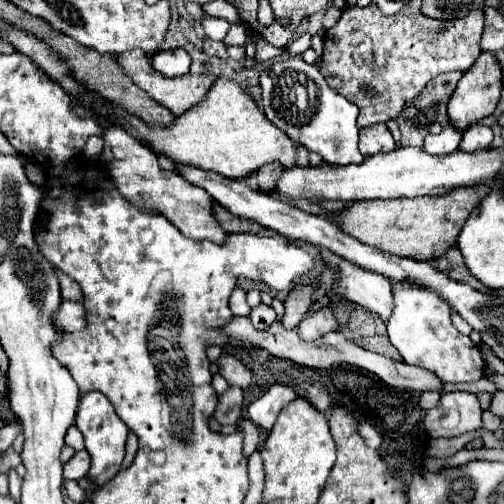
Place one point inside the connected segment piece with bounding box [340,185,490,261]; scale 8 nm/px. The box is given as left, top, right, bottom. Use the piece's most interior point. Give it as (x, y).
(424, 228)

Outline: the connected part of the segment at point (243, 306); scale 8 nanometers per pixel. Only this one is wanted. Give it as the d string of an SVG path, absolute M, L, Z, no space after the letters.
M234 289L232 297L230 297L230 309L234 315L240 315L240 317L248 317L248 313L252 311L250 305L246 303L246 291L244 289Z

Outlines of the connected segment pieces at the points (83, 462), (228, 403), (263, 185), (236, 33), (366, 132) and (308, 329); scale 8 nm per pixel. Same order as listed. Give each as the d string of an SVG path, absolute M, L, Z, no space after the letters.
M82 449L64 465L64 479L78 481L88 475L88 469L90 469L90 455L86 449Z
M230 387L220 397L214 417L222 426L235 425L238 422L238 417L242 415L242 403L244 403L244 391L240 387Z
M280 163L264 165L264 167L262 167L262 169L256 173L260 191L262 191L262 193L268 193L268 195L270 195L270 193L276 189L276 181L278 181L280 173L282 173L282 165L280 165Z
M232 25L224 39L224 45L244 45L244 43L246 43L246 29L240 25Z
M376 123L372 127L360 129L360 153L364 157L376 155L376 153L390 153L394 149L396 149L396 141L388 131L386 123Z
M330 307L318 311L316 315L312 317L306 317L300 325L298 325L298 331L300 331L300 337L304 341L314 341L318 339L320 335L328 333L328 331L336 331L338 329L338 323L334 319L334 313Z

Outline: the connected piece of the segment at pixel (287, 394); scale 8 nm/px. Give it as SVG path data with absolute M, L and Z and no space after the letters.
M272 385L260 399L250 403L248 417L262 429L270 431L274 427L278 413L294 399L296 399L294 389L290 389L286 385Z

